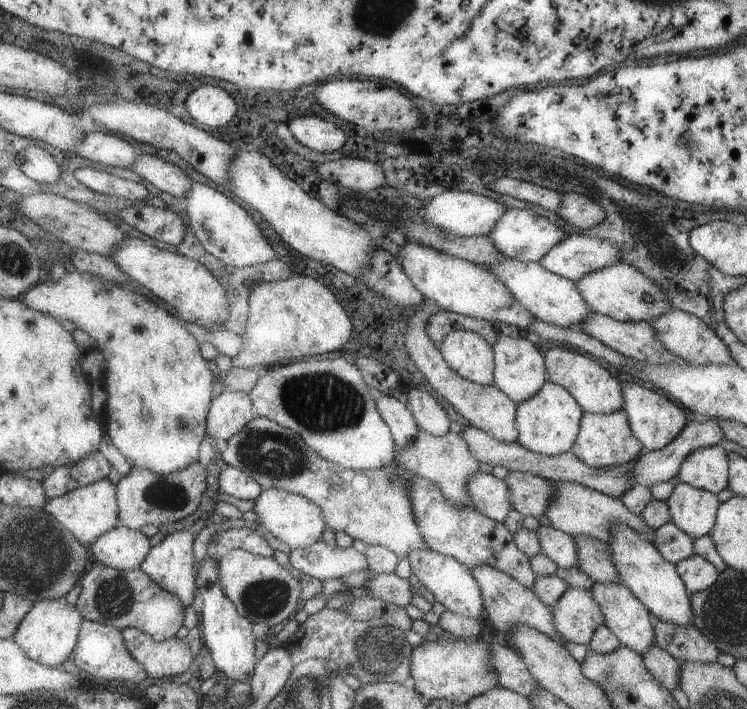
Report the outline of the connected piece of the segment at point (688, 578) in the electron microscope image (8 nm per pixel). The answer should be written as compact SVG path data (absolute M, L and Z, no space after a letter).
M691 554L674 565L689 594L709 588L717 578L718 572L711 562L697 554Z

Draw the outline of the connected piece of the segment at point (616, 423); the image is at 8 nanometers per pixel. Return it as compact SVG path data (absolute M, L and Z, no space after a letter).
M621 408L611 414L582 413L579 420L579 432L570 451L575 458L581 460L591 468L605 468L627 464L635 460L643 451L642 444L633 436L627 415Z

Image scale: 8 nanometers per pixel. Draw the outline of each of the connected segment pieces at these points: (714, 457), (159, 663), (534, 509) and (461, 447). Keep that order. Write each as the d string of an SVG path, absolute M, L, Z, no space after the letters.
M718 444L697 448L683 458L676 477L681 483L690 484L716 495L727 486L727 455L728 452Z
M129 627L123 630L129 652L145 666L151 678L170 678L187 672L193 666L189 644L177 637L157 642L150 634Z
M508 471L503 482L509 488L511 506L523 517L533 516L537 519L543 515L555 493L553 481L521 471Z
M421 430L417 440L411 446L398 447L396 459L402 466L409 468L411 472L438 484L451 504L455 504L455 506L474 506L473 500L469 496L469 490L467 490L467 482L473 474L480 471L482 462L475 458L475 454L471 452L469 443L463 438L461 432L449 432L445 436L438 437Z

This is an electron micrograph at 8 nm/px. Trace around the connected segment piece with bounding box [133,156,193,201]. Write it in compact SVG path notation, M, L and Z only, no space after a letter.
M142 156L134 164L133 171L149 184L179 198L180 201L187 198L187 192L193 184L193 180L181 168L161 160L159 156Z

